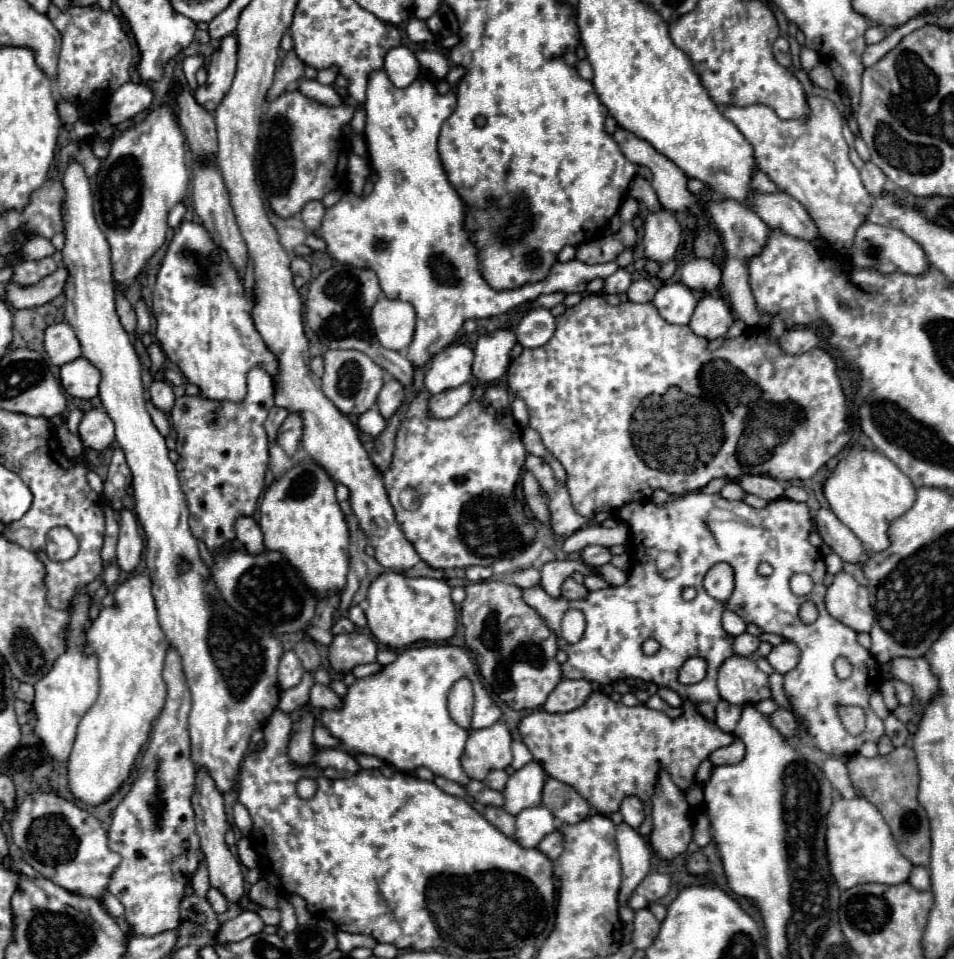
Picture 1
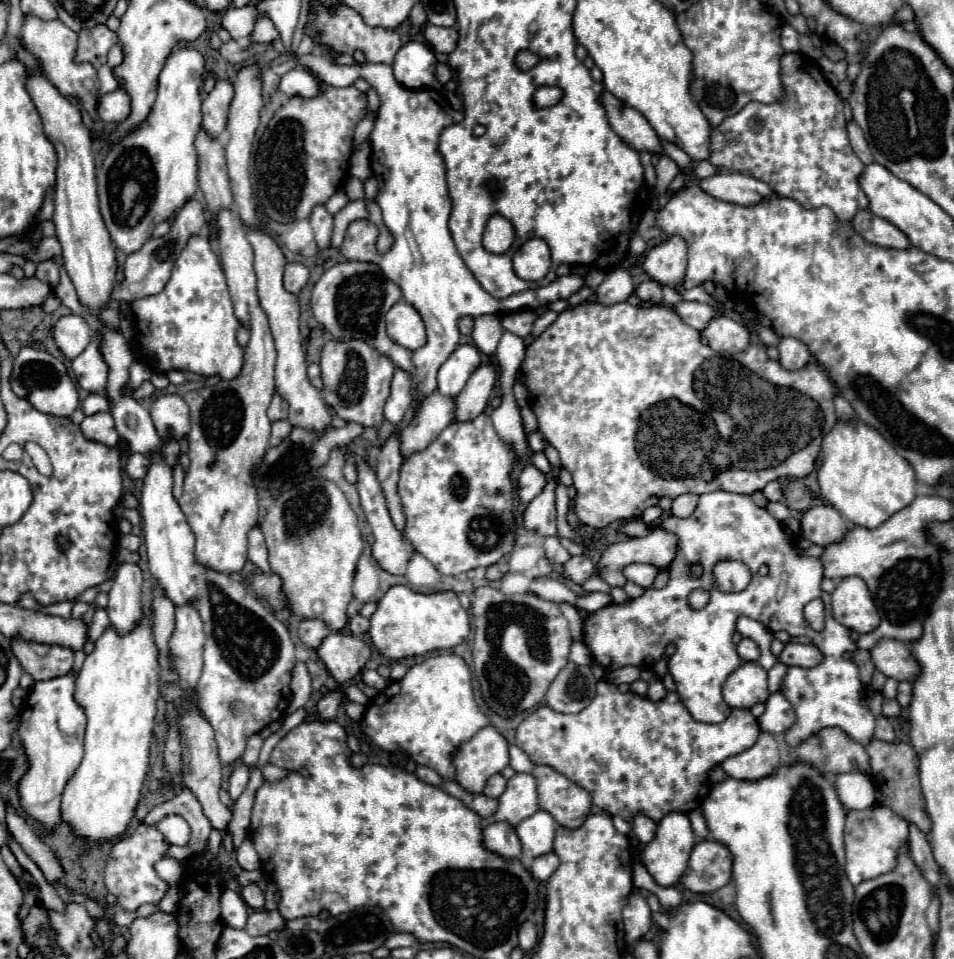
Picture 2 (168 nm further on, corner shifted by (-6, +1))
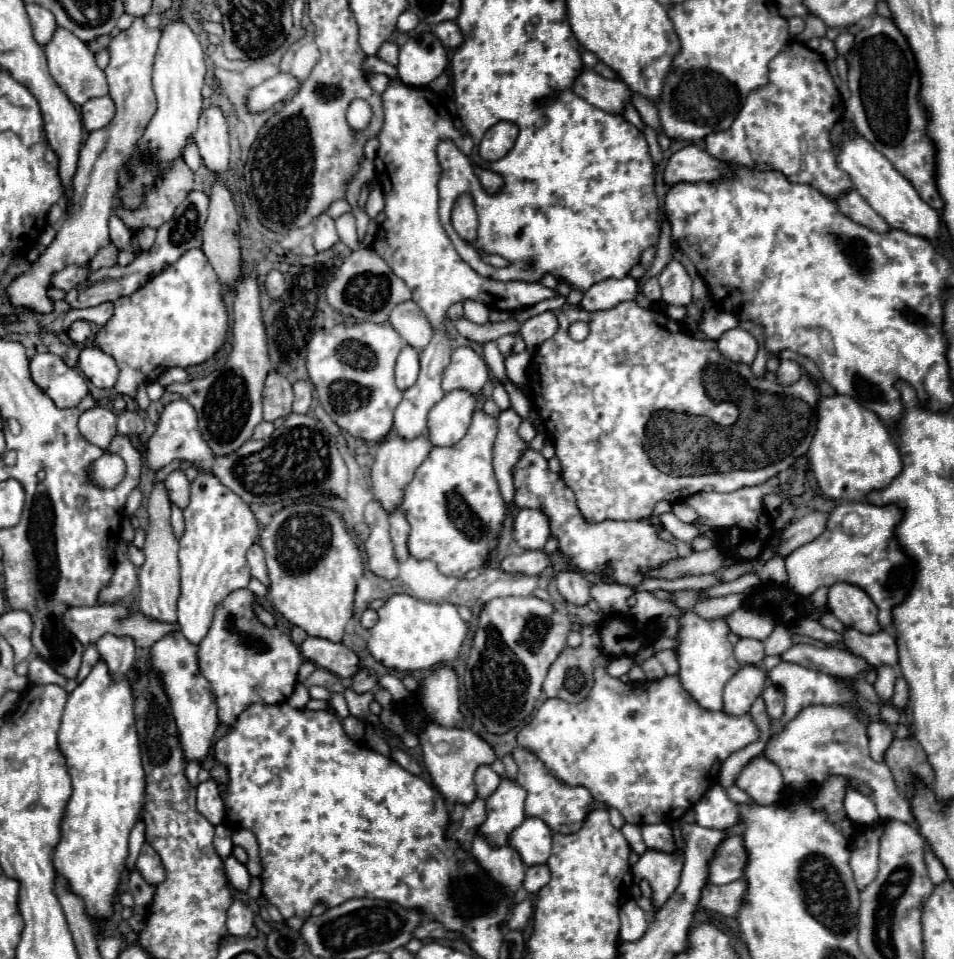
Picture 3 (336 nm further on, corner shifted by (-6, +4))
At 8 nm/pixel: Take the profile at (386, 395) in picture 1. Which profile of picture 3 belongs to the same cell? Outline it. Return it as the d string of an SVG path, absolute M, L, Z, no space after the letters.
M405 346L397 358L397 366L395 366L395 378L397 378L397 386L399 390L407 390L415 384L419 376L419 352L411 346Z

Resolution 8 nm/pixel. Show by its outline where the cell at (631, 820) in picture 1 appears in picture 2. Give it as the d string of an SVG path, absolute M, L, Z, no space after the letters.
M641 813L633 819L633 833L639 837L641 843L649 843L655 835L655 829L657 829L655 821L651 821L649 817L645 817Z

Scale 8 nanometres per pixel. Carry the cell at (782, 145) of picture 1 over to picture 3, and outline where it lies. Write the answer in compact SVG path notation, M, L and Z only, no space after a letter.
M791 40L769 62L769 82L751 90L733 126L725 132L709 134L705 144L707 152L723 162L779 170L789 182L809 184L835 200L851 188L849 176L837 166L839 150L829 140L829 132L841 116L843 100L827 62L805 44Z

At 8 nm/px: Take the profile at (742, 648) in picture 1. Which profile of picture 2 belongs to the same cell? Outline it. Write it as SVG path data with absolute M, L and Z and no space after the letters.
M741 639L737 645L737 651L743 661L757 661L759 659L759 645L753 639Z

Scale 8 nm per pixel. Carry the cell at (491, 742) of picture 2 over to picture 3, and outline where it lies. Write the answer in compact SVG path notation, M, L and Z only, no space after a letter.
M431 722L419 734L419 742L423 748L425 768L433 780L435 788L439 790L439 794L445 798L445 802L449 806L473 802L477 798L475 782L473 782L475 768L481 764L493 764L493 760L497 758L495 750L469 728L445 728L435 722Z

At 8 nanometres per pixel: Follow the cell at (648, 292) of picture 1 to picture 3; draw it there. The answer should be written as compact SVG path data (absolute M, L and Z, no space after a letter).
M649 278L649 280L645 282L645 286L643 286L641 292L643 292L643 296L649 298L651 302L659 302L659 300L661 300L661 286L659 286L657 278Z

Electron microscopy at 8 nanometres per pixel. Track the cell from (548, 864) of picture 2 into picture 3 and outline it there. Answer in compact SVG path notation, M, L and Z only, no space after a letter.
M545 864L541 866L531 866L527 868L525 872L525 880L523 880L523 888L529 892L529 894L535 894L541 890L541 886L545 886L549 882L551 874L549 874L549 868Z

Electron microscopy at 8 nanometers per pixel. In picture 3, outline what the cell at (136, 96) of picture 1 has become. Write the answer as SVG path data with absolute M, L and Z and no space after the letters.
M109 96L91 98L89 102L85 102L81 106L81 120L83 120L83 128L87 132L107 126L113 116L115 116L115 104Z

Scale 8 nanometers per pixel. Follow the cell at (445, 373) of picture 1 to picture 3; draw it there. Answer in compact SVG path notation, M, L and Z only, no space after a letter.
M461 346L451 354L451 362L443 374L443 390L467 390L473 396L481 394L489 370L479 352L471 346Z

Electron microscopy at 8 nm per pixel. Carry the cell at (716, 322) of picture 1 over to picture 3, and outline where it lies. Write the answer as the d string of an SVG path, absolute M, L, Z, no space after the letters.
M733 328L725 332L717 342L721 354L731 362L745 362L751 364L757 354L757 340L743 328Z

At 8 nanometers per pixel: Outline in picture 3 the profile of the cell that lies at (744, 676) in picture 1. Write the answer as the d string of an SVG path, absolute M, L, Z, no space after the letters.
M741 666L723 692L723 712L731 716L747 714L753 700L765 688L765 672L757 666Z

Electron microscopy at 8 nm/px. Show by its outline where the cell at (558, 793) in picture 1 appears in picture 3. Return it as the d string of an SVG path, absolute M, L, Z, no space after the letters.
M515 748L511 752L511 756L519 766L515 780L519 786L523 786L527 790L527 798L525 798L527 816L541 818L553 832L561 832L561 834L577 832L583 826L583 820L591 810L593 796L589 794L589 790L581 788L581 786L575 786L575 788L565 786L543 766L543 762L533 752L529 752L525 748Z

